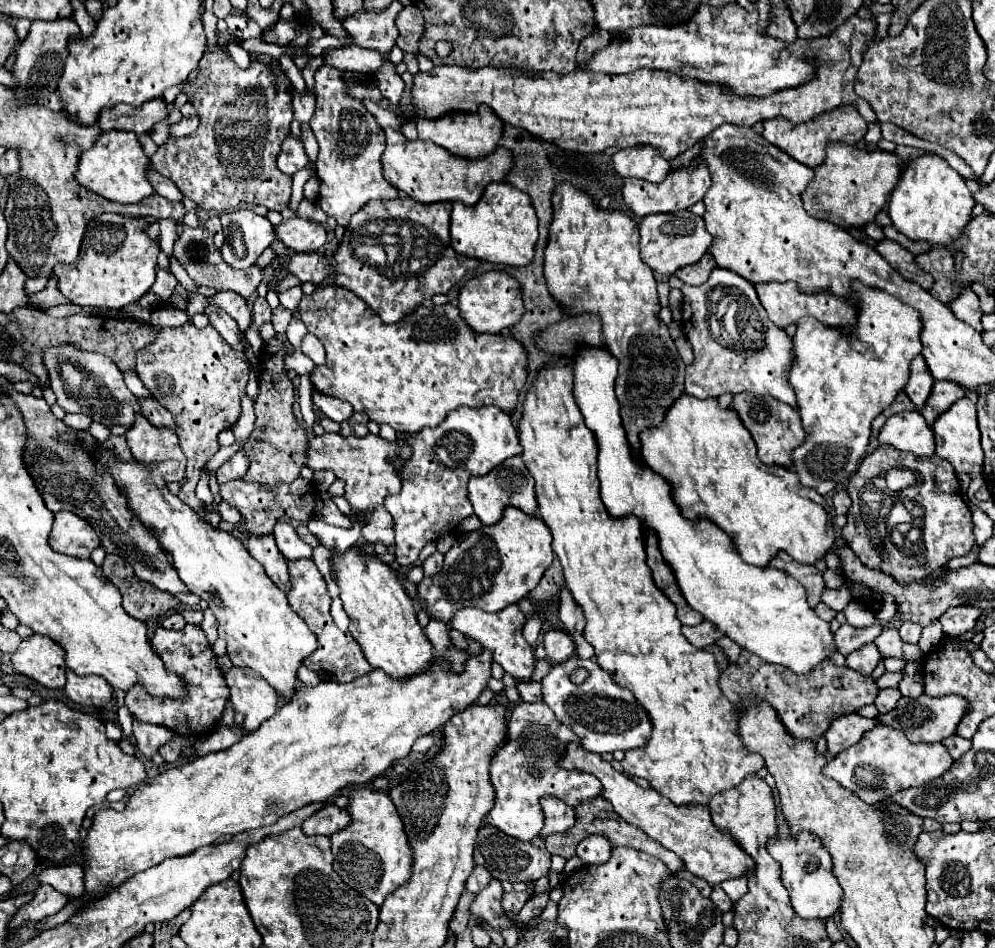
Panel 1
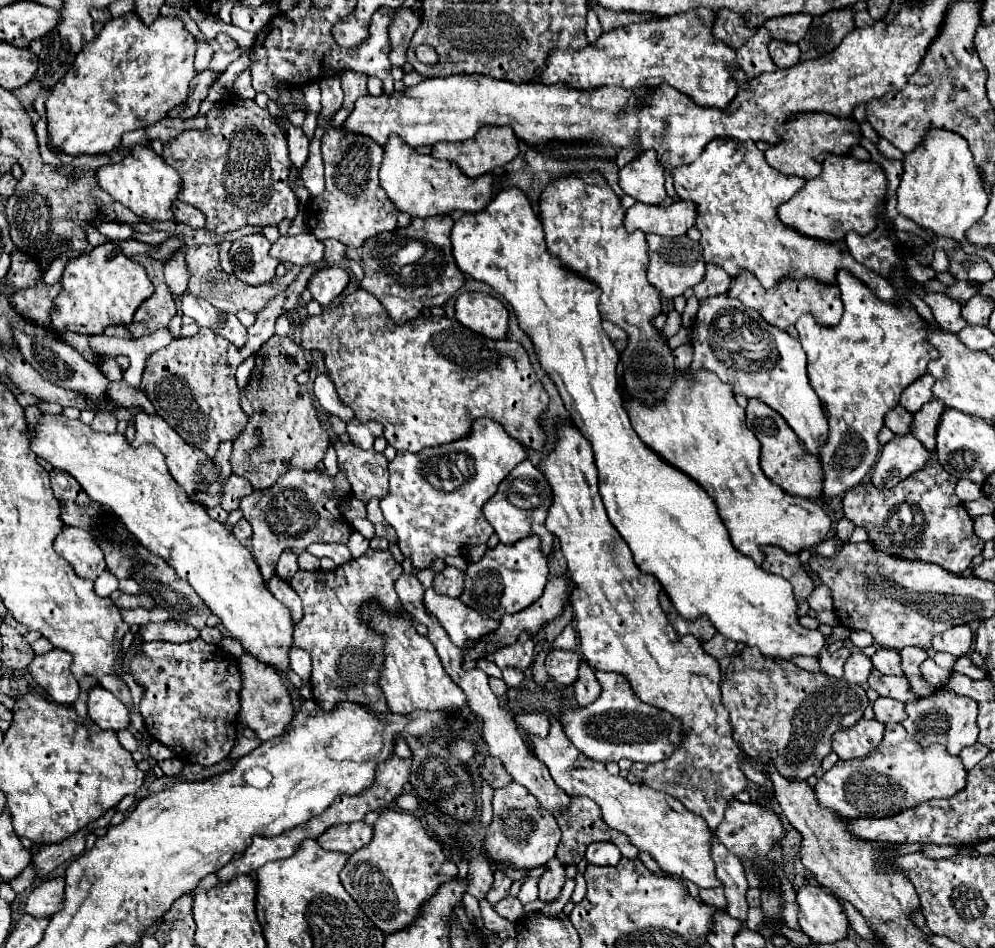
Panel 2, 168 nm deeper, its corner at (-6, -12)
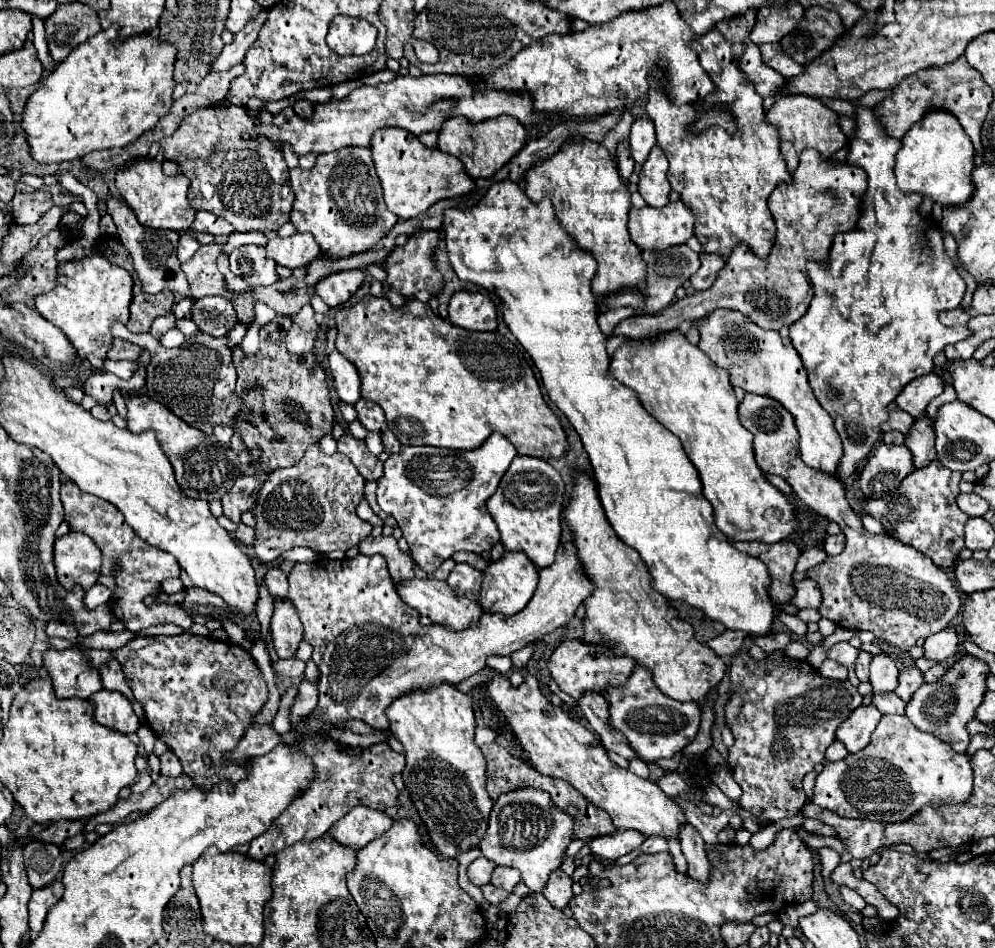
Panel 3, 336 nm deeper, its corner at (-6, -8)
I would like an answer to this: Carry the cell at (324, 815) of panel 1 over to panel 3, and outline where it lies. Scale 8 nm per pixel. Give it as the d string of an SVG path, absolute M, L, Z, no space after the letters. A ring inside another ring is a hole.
M357 806L347 816L343 816L339 822L335 822L329 834L337 844L359 850L371 840L379 838L383 832L387 832L391 828L391 822L393 820L385 812L367 810L363 806Z

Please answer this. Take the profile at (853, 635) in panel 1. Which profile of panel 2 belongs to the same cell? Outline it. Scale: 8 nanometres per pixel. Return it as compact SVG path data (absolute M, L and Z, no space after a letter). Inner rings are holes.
M843 646L839 650L835 650L833 654L823 650L823 654L819 656L819 666L821 666L821 672L827 674L827 676L833 676L833 678L841 678L843 676L843 664L845 660L849 658L849 650Z

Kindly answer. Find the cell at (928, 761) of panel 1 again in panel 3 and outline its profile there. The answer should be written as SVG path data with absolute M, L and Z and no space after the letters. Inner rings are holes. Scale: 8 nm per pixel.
M891 714L881 718L867 748L823 766L815 780L813 804L835 810L847 818L901 822L925 804L943 806L965 802L971 790L973 770L965 754L955 752L933 734L915 730L907 716Z

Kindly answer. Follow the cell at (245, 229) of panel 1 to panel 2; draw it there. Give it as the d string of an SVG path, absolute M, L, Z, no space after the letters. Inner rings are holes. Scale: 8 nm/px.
M251 234L239 238L231 246L231 262L233 274L251 286L267 284L275 276L275 268L279 260L269 256L271 244L263 234Z

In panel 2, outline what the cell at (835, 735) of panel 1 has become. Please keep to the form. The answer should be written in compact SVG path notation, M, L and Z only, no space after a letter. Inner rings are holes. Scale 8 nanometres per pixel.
M861 718L855 726L847 728L847 730L839 730L835 732L833 738L833 752L841 758L841 760L853 760L853 758L863 758L869 752L873 752L877 748L877 744L883 738L883 724L867 718Z

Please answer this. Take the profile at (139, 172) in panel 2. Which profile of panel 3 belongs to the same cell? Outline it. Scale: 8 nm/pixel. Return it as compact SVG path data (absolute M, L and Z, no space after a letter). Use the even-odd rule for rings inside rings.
M137 156L131 162L123 164L121 170L117 170L115 186L121 192L127 206L135 212L137 220L151 228L169 228L169 230L189 230L191 222L195 218L195 210L189 206L187 200L187 188L189 182L183 174L167 176L163 174L163 158L149 158L149 156Z

